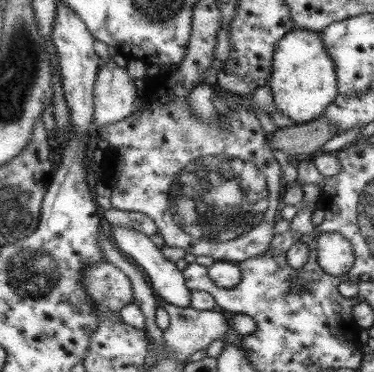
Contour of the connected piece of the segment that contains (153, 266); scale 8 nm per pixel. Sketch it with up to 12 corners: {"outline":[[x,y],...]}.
{"outline":[[109,224],[113,245],[142,269],[155,296],[188,307],[190,290],[145,234]]}

